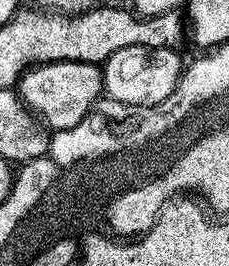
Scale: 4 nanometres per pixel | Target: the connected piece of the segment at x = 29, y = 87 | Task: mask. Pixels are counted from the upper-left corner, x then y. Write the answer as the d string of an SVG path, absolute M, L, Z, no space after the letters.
M53 61L49 65L36 65L27 70L17 82L17 92L24 105L41 118L48 130L69 129L91 112L99 93L104 92L103 75L99 65L87 65L83 61Z

